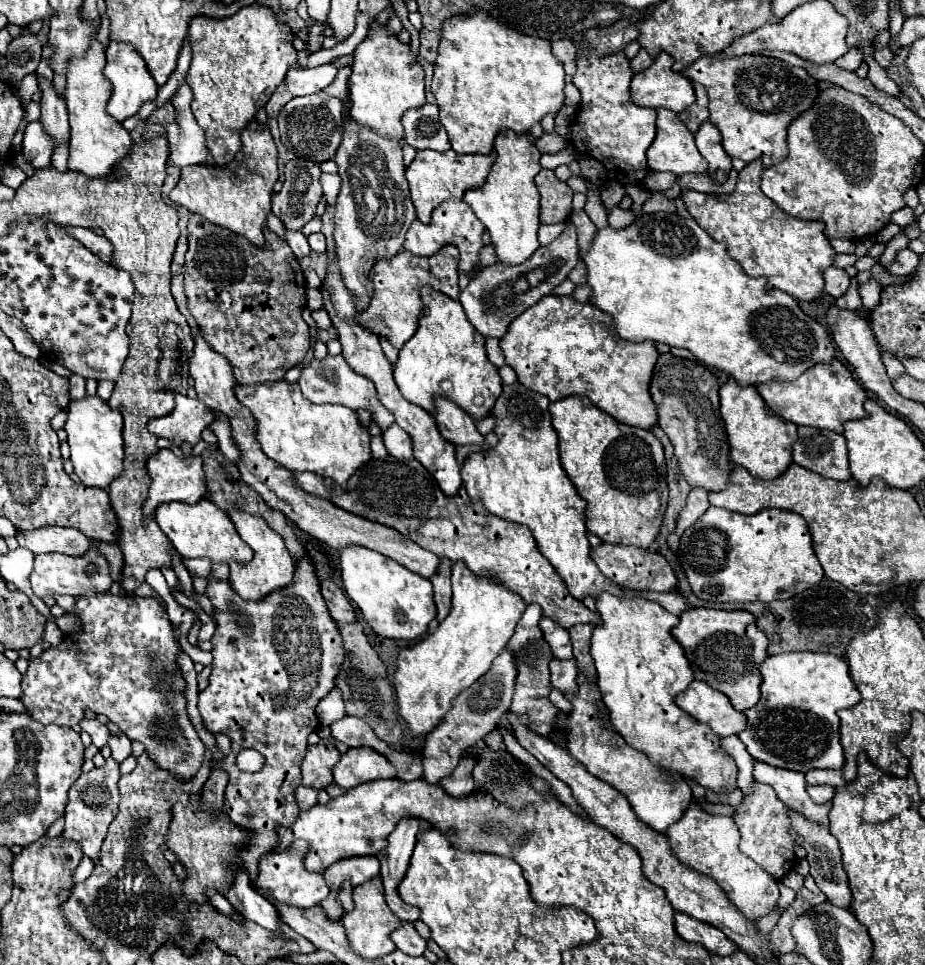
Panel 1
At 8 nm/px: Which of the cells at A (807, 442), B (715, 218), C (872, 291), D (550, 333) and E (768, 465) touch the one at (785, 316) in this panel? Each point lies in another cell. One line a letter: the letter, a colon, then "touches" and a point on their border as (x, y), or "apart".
A: apart
B: touches (739, 262)
C: apart
D: touches (615, 326)
E: touches (738, 383)

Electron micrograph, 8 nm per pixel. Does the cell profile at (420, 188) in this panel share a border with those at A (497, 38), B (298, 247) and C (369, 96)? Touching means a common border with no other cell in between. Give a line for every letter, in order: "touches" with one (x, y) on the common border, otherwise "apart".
A: touches (470, 153)
B: apart
C: apart

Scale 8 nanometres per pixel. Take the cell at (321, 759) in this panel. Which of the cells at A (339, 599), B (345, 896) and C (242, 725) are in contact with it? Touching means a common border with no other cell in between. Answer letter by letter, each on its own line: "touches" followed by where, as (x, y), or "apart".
A: apart
B: apart
C: touches (301, 764)

